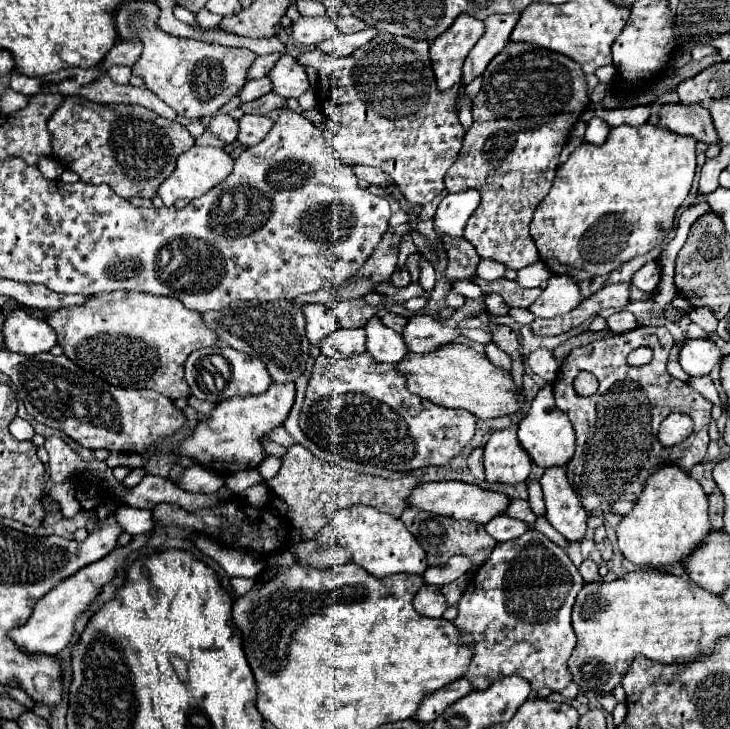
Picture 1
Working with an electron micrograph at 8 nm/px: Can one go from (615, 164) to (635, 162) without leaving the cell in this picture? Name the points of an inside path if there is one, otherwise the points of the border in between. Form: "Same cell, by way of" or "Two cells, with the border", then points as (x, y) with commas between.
Same cell, by way of (618, 158)

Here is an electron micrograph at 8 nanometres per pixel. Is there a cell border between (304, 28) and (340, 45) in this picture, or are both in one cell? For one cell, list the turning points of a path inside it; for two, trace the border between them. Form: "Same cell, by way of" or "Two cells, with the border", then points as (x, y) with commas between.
Two cells, with the border (317, 48), (318, 44), (321, 44), (323, 43), (323, 41), (326, 41), (327, 39), (332, 39), (334, 36), (340, 34)

